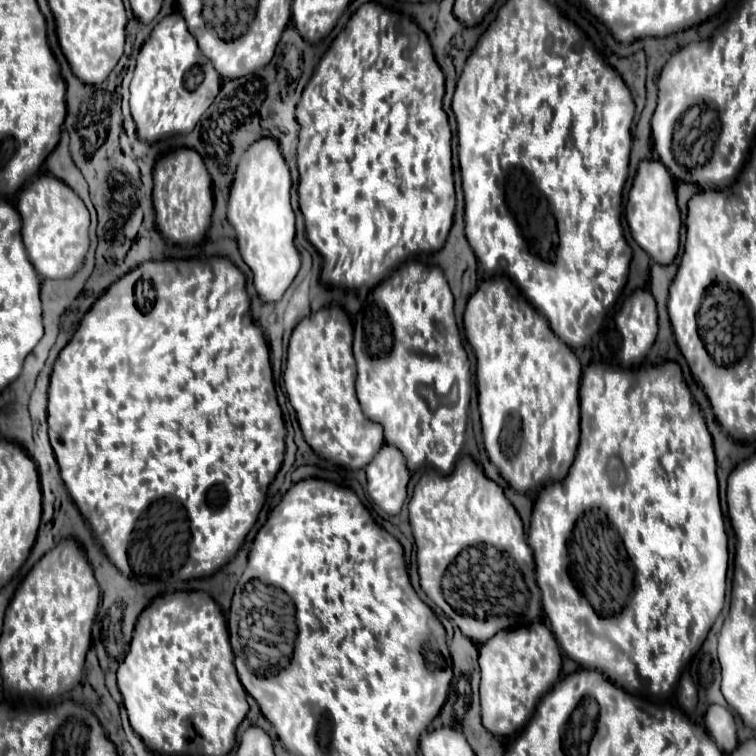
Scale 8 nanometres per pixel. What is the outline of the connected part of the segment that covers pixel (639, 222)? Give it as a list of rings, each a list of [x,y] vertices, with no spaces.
[[[657,159],[639,161],[633,187],[629,191],[625,215],[627,215],[631,235],[641,245],[641,249],[645,249],[649,257],[653,257],[661,265],[671,263],[679,249],[681,215],[675,199],[675,179],[671,179],[671,173],[667,171],[667,167],[663,167],[663,163],[659,163]]]

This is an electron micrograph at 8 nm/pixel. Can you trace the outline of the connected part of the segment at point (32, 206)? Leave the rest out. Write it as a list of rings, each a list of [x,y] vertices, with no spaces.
[[[43,173],[37,179],[31,179],[17,197],[17,211],[21,215],[23,227],[23,243],[29,255],[29,261],[37,269],[37,273],[47,279],[67,279],[71,277],[89,247],[87,227],[89,227],[89,211],[81,197],[61,179]]]

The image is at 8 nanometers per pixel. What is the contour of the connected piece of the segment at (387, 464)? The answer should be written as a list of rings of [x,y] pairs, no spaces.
[[[387,443],[379,449],[379,455],[365,467],[367,471],[367,493],[371,499],[389,515],[397,515],[401,511],[401,505],[407,499],[407,483],[411,473],[407,471],[407,465],[403,463],[403,455],[399,455],[397,447],[387,447]]]

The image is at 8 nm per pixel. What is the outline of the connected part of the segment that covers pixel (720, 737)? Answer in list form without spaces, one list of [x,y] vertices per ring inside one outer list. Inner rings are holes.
[[[711,703],[707,713],[705,713],[705,727],[707,727],[707,733],[715,739],[715,743],[719,745],[721,751],[731,753],[739,745],[733,715],[725,707]]]

